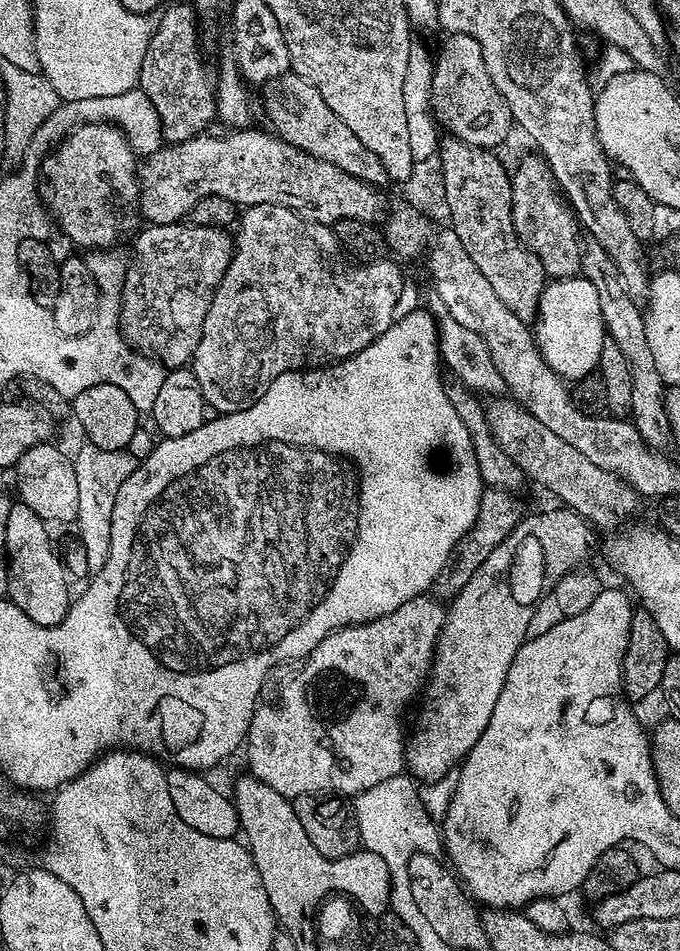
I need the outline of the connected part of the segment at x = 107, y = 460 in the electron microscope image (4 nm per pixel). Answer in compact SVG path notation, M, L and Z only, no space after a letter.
M85 443L80 453L74 456L76 466L76 477L78 478L78 514L74 521L74 527L80 531L78 540L84 545L86 550L87 565L89 573L96 573L102 570L102 566L108 557L110 550L110 522L114 514L114 501L118 498L118 490L122 482L136 469L138 463L137 457L133 457L128 450L102 450L92 443Z

